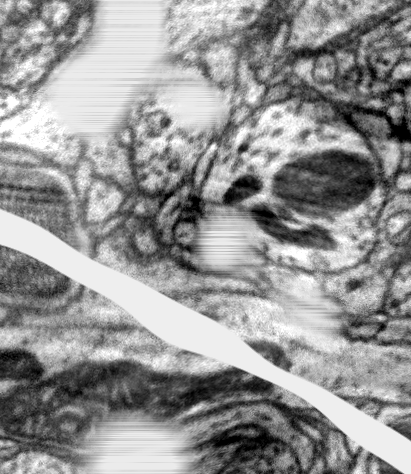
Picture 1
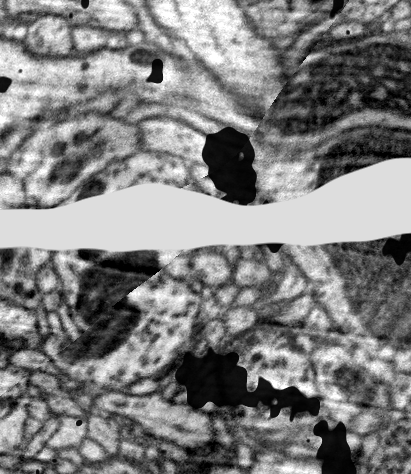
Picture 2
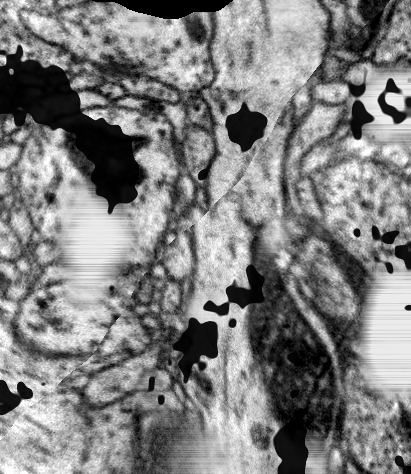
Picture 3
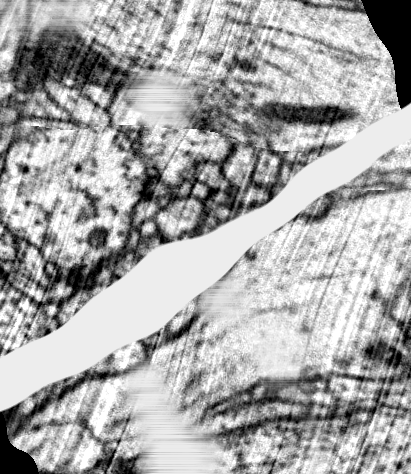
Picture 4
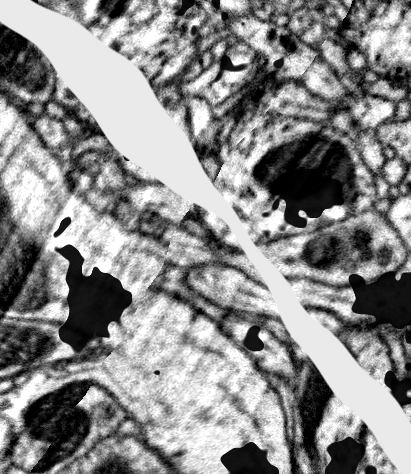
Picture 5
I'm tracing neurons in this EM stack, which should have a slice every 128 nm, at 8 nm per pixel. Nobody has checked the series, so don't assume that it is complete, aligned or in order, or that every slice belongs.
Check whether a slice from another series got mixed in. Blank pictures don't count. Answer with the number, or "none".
none

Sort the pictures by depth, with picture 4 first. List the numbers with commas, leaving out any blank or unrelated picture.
4, 3, 1, 2, 5

